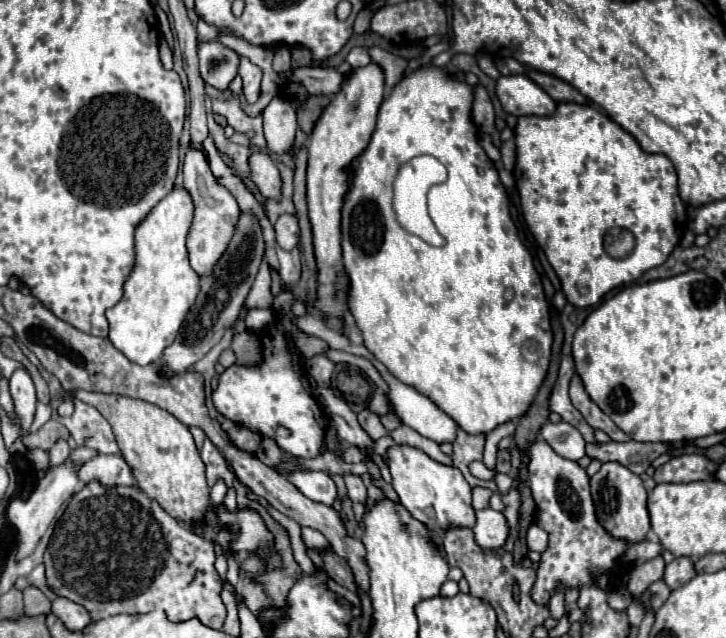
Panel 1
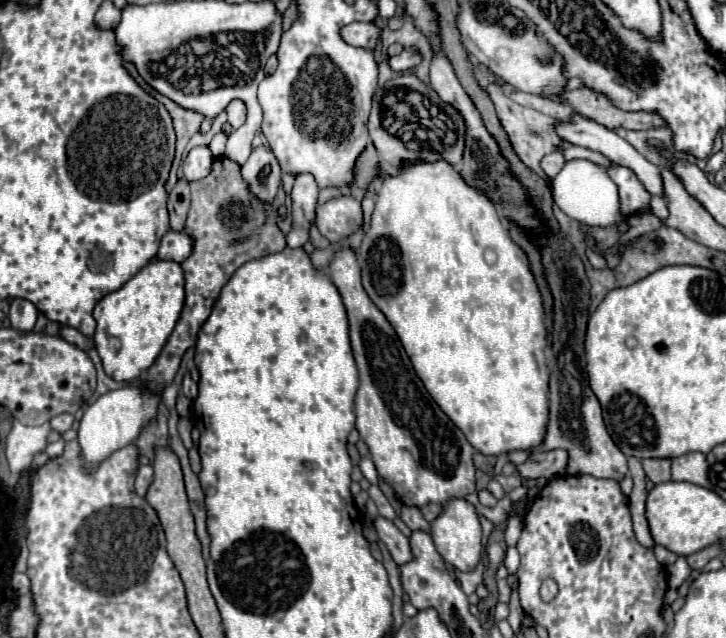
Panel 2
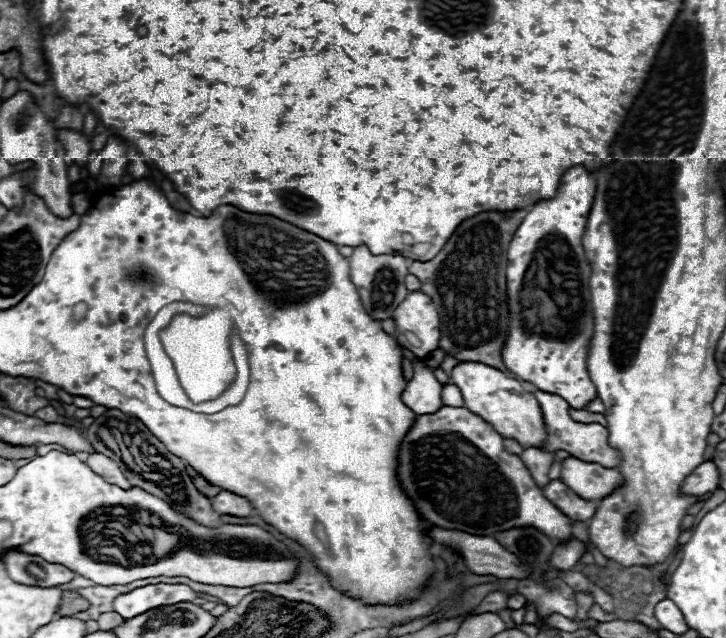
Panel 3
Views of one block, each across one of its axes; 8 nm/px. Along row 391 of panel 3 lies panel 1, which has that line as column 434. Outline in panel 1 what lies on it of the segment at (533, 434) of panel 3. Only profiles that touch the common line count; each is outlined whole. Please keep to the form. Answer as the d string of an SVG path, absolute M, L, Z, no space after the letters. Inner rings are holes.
M394 444L386 450L386 464L392 474L392 488L398 494L400 504L420 522L424 522L430 530L442 532L450 526L474 526L476 516L470 506L470 484L464 480L462 472L456 466L446 466L432 460L426 452L406 446Z

